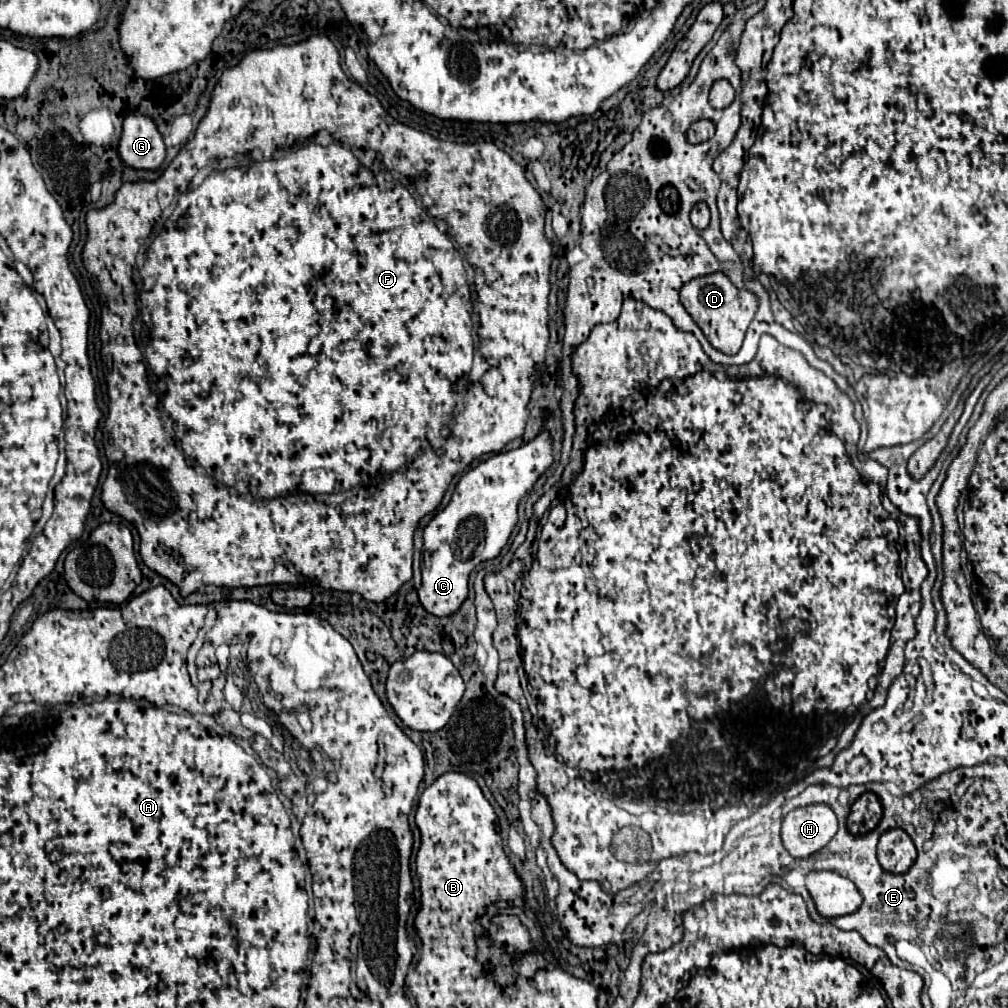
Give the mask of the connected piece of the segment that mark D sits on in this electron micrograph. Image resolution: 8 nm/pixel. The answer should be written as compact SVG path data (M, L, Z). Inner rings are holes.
M723 272L699 276L699 278L693 278L687 284L683 284L681 302L687 308L687 312L693 316L693 320L699 324L699 328L703 330L703 334L707 336L711 346L721 350L723 354L739 352L747 326L757 312L757 296L745 288L743 290L735 288Z

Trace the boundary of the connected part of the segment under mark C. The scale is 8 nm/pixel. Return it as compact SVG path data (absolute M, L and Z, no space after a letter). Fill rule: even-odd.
M543 424L543 428L541 428L541 432L531 440L531 442L527 442L527 444L523 444L523 446L519 446L519 448L515 448L515 450L509 450L509 452L505 452L505 454L495 454L495 456L491 456L489 460L485 460L485 462L479 462L475 468L471 468L469 472L465 472L463 476L461 476L461 480L459 480L459 484L457 484L457 488L455 488L455 492L453 492L453 496L451 496L451 502L441 510L441 512L437 512L431 520L429 520L429 524L425 526L425 550L429 550L431 552L431 562L429 562L429 566L425 566L423 568L423 586L419 588L419 600L421 600L421 604L423 604L423 608L427 610L427 612L431 612L431 614L435 614L435 616L451 616L453 612L457 612L457 608L465 602L465 598L467 598L467 580L469 580L469 574L471 574L471 570L479 564L479 562L483 562L483 560L489 560L489 558L495 558L501 550L503 550L503 546L507 544L507 540L509 540L509 536L511 536L511 530L515 528L515 524L517 524L517 506L519 506L519 502L521 502L521 498L533 488L533 484L537 482L537 478L549 468L553 464L553 446L551 446L551 434L549 434L549 430L545 428L545 424Z

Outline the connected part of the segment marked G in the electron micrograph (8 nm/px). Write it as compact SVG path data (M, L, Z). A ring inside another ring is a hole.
M135 114L125 116L123 134L119 140L119 154L131 168L159 168L165 160L165 142L155 120Z

